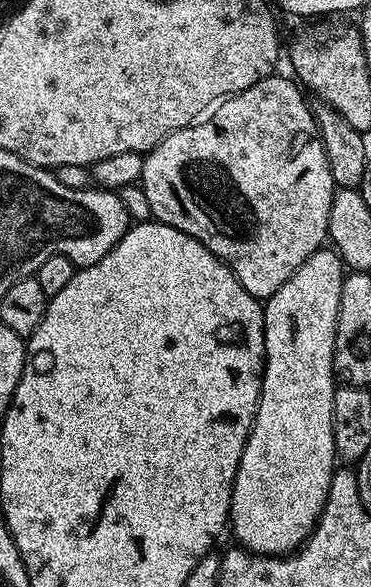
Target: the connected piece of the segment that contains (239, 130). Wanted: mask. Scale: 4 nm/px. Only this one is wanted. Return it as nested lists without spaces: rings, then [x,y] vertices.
[[[269,75],[261,82],[249,86],[249,90],[227,97],[206,118],[200,119],[188,128],[182,128],[169,134],[156,148],[152,148],[144,155],[141,177],[141,185],[149,200],[149,210],[152,217],[160,224],[168,224],[193,238],[197,238],[197,242],[205,245],[217,259],[229,265],[237,282],[241,282],[241,286],[245,286],[245,290],[249,294],[253,294],[260,302],[265,302],[274,292],[281,290],[281,286],[285,286],[285,282],[289,282],[292,274],[318,248],[324,247],[325,241],[328,239],[329,206],[337,191],[337,186],[333,182],[333,174],[329,174],[329,162],[325,158],[323,143],[315,125],[312,105],[310,103],[307,105],[306,98],[308,99],[308,97],[305,95],[304,89],[294,79],[288,78],[286,80],[285,77],[279,75]]]

